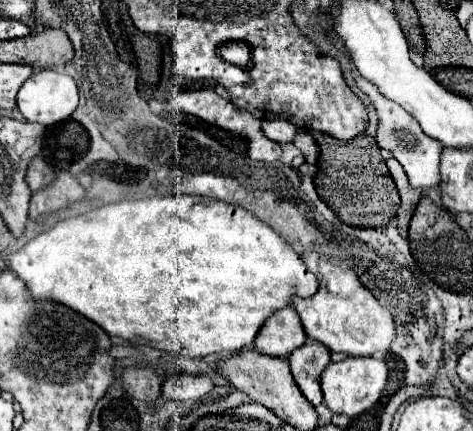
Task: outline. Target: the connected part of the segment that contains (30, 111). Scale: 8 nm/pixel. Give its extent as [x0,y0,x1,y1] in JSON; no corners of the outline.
[18,69,78,125]

